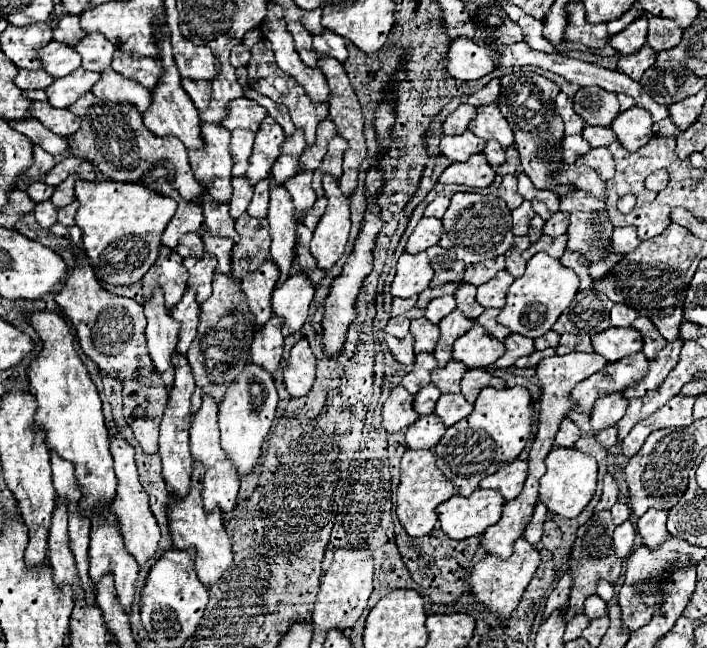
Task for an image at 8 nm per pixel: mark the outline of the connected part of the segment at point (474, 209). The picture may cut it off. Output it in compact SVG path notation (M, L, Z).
M454 193L446 215L442 217L440 247L454 251L454 255L466 265L476 265L480 261L504 255L512 247L512 217L506 201L498 195L480 193Z

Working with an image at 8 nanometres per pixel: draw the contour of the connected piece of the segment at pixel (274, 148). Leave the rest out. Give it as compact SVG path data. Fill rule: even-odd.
M266 117L260 125L260 131L256 133L250 167L246 171L250 185L256 185L260 179L266 179L270 175L272 165L276 163L278 155L282 153L284 139L286 137L284 137L282 127L272 117Z

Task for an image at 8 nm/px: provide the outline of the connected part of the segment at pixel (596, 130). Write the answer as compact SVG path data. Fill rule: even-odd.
M586 125L582 129L582 137L592 147L608 147L612 141L616 141L616 137L614 137L610 127L594 127L594 125Z

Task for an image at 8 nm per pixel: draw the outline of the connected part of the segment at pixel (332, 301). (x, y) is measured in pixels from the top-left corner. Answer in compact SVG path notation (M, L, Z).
M374 197L368 199L368 213L364 217L364 225L362 225L362 231L356 239L356 245L354 245L354 251L350 253L342 273L332 281L332 287L330 287L330 295L328 299L324 301L324 307L326 307L326 313L324 313L324 319L322 319L322 327L324 327L324 339L322 339L322 345L326 349L326 355L338 355L342 351L342 345L346 341L346 331L348 331L348 325L352 323L352 319L356 317L354 313L354 301L356 301L356 295L358 295L358 289L364 281L364 277L372 271L372 249L374 249L374 241L376 241L376 235L382 227L382 221L378 217L378 207L376 207L376 201Z

